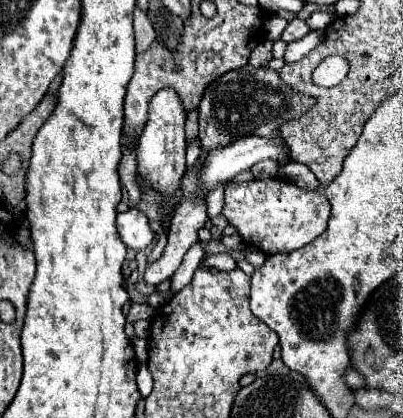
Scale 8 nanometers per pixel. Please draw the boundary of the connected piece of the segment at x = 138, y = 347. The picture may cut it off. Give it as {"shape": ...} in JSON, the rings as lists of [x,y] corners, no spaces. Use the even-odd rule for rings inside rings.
{"shape":[[[134,338],[132,345],[135,353],[135,358],[138,363],[147,363],[148,361],[148,340]]]}

